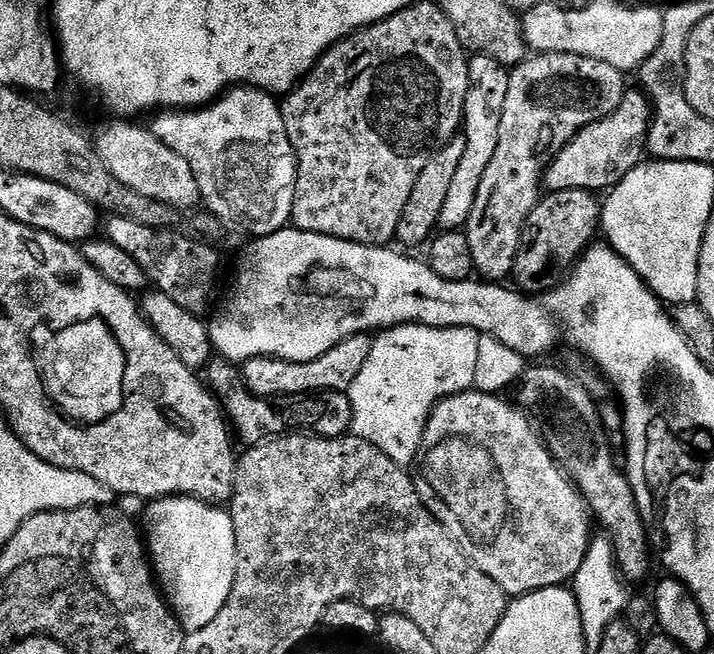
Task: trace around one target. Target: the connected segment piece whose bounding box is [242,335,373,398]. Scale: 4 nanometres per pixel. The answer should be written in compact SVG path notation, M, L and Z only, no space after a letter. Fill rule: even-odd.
M362 335L352 336L349 340L334 345L322 359L301 364L292 364L288 360L274 360L270 356L259 356L256 360L243 361L242 383L254 395L269 398L295 398L347 390L354 382L358 370L362 370L372 346L373 341L367 335Z

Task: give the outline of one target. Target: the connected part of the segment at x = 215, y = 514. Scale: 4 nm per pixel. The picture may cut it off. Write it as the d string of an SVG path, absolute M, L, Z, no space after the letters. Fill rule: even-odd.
M184 498L165 504L168 505L158 509L148 524L150 564L155 575L161 576L159 587L181 629L185 633L197 632L214 622L218 610L230 598L236 577L234 526L227 511L219 512L219 507L207 500Z

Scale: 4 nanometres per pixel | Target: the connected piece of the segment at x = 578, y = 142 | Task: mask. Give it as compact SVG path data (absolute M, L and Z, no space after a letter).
M636 104L633 108L621 107L611 116L601 116L590 126L586 126L552 158L543 183L549 193L565 192L582 188L593 194L603 193L616 187L617 182L626 178L646 156L646 141L650 127L650 112L647 107Z

